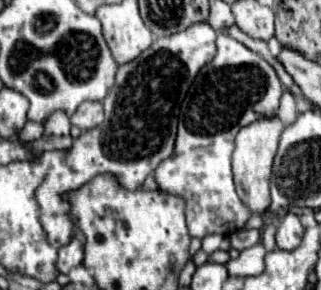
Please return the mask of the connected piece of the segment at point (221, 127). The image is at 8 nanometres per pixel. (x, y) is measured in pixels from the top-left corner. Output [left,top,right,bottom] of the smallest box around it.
[154,34,282,238]

